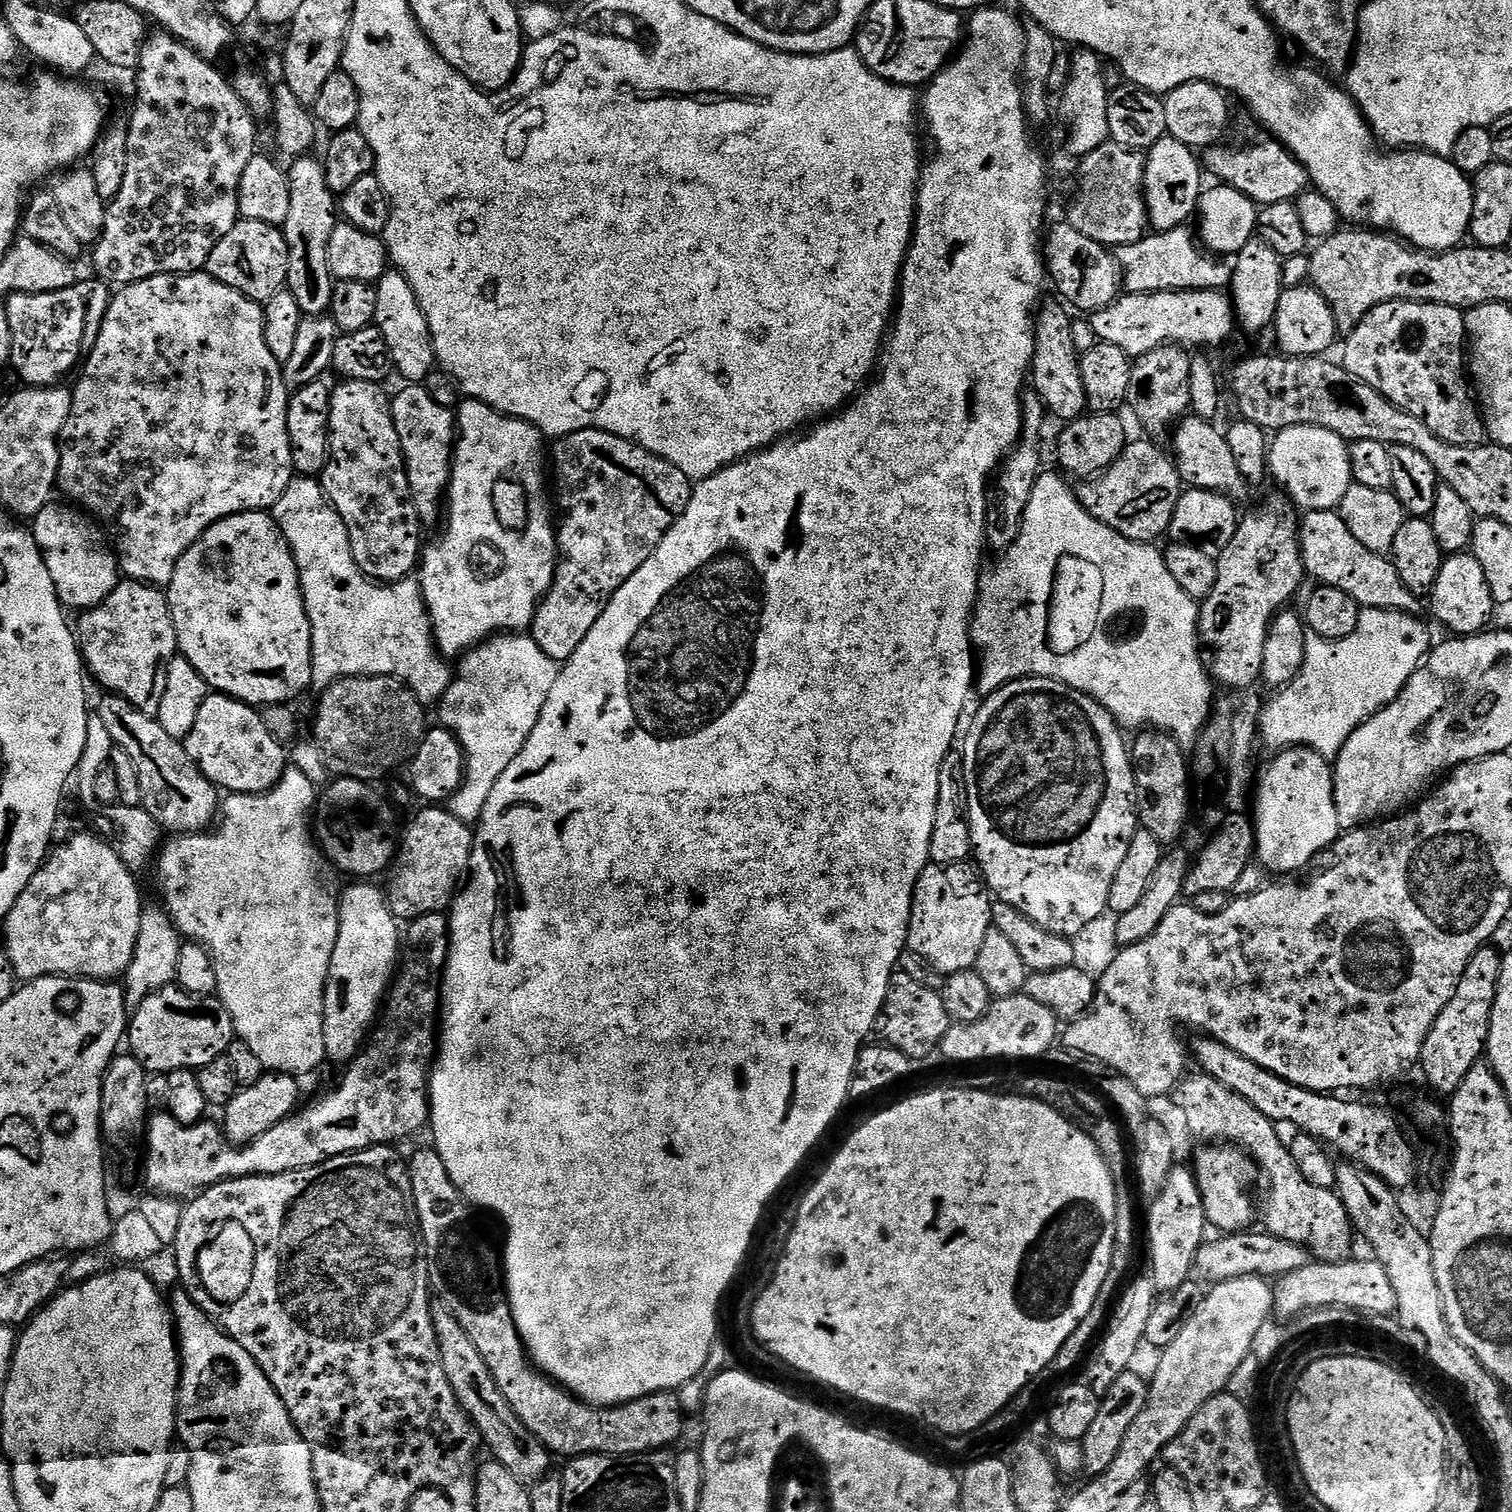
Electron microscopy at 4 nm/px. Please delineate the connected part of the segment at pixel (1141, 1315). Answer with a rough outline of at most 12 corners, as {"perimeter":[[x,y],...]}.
{"perimeter":[[1151,1275],[1119,1293],[1091,1349],[1101,1398],[1133,1367],[1158,1293]]}

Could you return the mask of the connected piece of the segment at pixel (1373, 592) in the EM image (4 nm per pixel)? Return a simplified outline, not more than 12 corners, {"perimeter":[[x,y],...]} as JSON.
{"perimeter":[[1339,511],[1300,524],[1304,571],[1364,608],[1419,613],[1387,555]]}

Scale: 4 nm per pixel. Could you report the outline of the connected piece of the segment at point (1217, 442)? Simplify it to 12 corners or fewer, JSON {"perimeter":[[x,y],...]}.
{"perimeter":[[1185,415],[1171,451],[1188,488],[1247,498],[1227,435]]}

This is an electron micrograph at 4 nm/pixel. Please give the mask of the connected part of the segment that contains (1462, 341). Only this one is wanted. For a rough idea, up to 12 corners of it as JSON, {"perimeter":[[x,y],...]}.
{"perimeter":[[1387,300],[1342,363],[1454,446],[1485,443],[1464,312]]}

